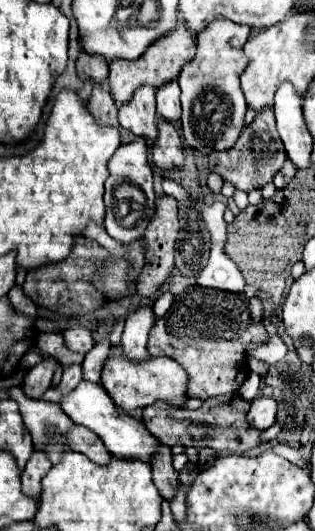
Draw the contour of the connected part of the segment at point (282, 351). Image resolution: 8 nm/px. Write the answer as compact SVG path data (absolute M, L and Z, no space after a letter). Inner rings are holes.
M271 334L273 338L269 338L269 342L263 342L263 344L249 344L247 346L247 356L249 358L255 358L259 362L265 362L267 366L273 366L277 364L285 354L287 354L287 348L283 344L283 340L279 342L279 338L275 334Z

